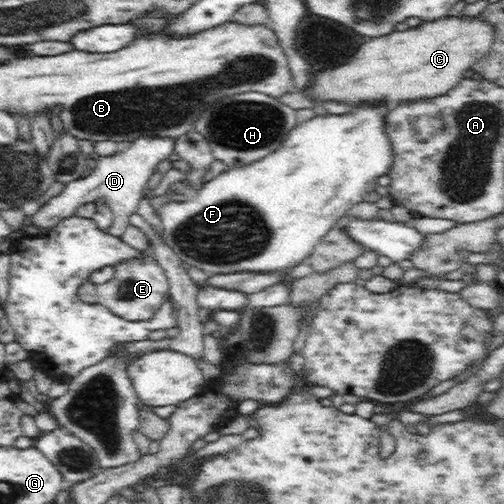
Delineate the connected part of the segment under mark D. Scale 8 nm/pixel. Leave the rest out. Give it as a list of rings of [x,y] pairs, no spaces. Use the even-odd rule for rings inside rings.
[[[140,137],[121,146],[114,156],[98,158],[96,168],[92,173],[87,177],[65,183],[65,189],[59,195],[40,206],[40,209],[33,216],[26,218],[26,227],[35,225],[49,230],[62,219],[74,216],[78,206],[87,202],[104,201],[114,215],[112,226],[108,228],[107,233],[121,238],[124,228],[129,224],[129,216],[136,212],[138,204],[142,200],[142,192],[147,187],[150,176],[155,173],[160,162],[167,160],[170,154],[176,152],[176,141],[177,137]]]

